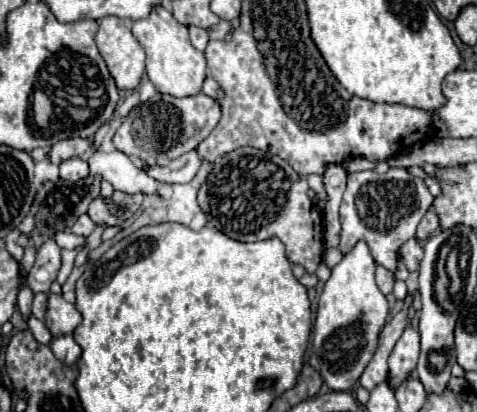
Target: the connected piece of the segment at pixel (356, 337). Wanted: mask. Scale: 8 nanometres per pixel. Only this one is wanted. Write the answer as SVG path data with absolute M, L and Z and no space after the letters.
M357 243L339 265L331 269L331 277L319 297L317 319L313 327L313 351L319 357L323 381L333 391L349 391L361 377L365 365L377 349L377 337L387 321L389 305L375 285L375 267L365 243Z

